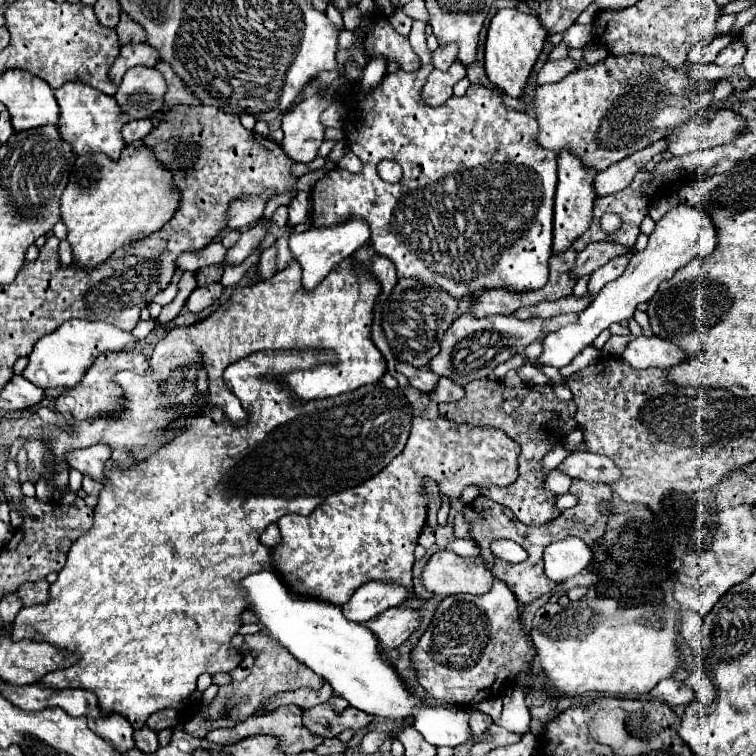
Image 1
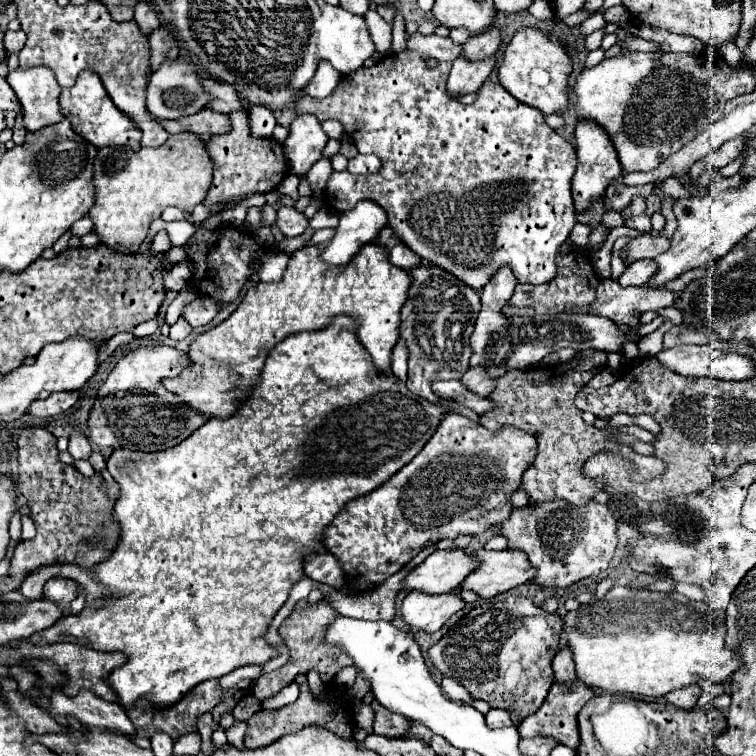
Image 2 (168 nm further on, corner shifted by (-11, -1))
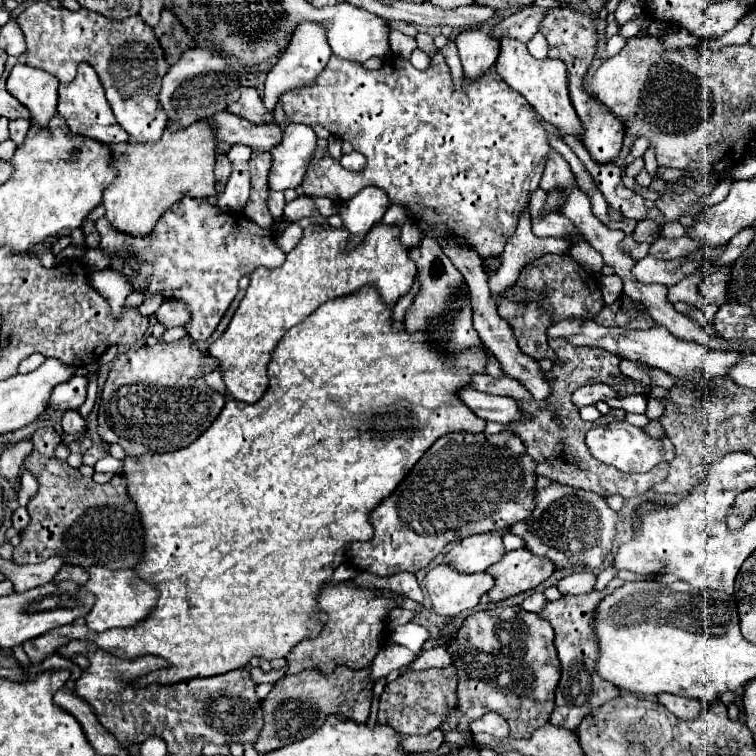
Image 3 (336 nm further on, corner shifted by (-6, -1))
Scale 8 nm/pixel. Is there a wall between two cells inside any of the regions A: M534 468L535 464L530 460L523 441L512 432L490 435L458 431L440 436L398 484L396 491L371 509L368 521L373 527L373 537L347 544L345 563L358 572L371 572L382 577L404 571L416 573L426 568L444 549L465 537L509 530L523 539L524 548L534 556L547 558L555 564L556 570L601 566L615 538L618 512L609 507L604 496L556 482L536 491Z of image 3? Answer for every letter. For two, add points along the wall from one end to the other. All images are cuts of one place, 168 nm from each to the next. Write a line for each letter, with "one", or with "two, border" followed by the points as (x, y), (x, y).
A: two, border (536, 491), (530, 513), (523, 519), (513, 523), (509, 529)

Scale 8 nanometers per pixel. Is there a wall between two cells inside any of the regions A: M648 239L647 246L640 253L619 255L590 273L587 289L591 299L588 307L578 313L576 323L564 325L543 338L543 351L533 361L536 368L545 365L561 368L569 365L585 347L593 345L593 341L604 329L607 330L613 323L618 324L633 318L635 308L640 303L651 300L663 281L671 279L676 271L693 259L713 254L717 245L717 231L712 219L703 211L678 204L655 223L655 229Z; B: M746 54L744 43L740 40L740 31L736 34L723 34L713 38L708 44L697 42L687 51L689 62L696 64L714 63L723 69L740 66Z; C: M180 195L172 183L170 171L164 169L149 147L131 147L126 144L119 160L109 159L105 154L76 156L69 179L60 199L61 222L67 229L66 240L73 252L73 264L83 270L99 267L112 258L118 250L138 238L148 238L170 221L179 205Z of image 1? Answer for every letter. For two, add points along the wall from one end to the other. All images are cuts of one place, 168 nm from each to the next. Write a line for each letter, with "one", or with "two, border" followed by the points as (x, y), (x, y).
A: two, border (632, 254), (620, 275), (614, 280), (607, 282), (591, 296)
B: two, border (739, 38), (736, 37), (726, 45), (716, 55), (714, 62)
C: one

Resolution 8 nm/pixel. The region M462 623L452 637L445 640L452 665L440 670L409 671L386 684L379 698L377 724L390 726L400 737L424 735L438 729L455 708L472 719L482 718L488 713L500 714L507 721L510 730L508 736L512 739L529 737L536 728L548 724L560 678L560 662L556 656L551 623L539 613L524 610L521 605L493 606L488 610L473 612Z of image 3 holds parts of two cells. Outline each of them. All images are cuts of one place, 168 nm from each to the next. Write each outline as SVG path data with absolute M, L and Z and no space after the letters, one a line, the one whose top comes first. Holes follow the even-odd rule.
M521 605L493 606L473 612L463 620L461 627L445 640L457 676L458 708L467 718L479 719L488 713L503 716L512 739L529 737L536 728L548 724L553 711L555 688L560 678L560 662L556 656L554 631L551 623L536 612L524 610Z
M453 665L447 668L431 668L409 671L385 685L379 698L377 724L390 726L400 737L424 735L438 729L452 709L458 704L456 696L457 676Z

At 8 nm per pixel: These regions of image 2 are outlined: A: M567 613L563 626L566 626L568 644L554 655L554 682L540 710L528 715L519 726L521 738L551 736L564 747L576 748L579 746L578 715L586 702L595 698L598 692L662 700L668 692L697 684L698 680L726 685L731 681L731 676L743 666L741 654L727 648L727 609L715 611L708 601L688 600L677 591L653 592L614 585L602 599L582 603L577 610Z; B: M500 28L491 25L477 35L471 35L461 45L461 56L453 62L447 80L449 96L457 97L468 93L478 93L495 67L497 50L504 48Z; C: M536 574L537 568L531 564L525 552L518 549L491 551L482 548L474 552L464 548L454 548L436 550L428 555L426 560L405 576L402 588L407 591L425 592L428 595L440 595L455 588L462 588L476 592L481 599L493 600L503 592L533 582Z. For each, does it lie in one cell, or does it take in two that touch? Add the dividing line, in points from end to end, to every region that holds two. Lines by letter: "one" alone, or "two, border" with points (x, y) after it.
A: two, border (567, 644), (572, 652), (575, 673), (585, 683), (598, 691)
B: two, border (492, 55), (476, 60), (461, 56)
C: two, border (474, 552), (473, 554), (480, 561), (480, 565), (463, 579), (460, 587)

